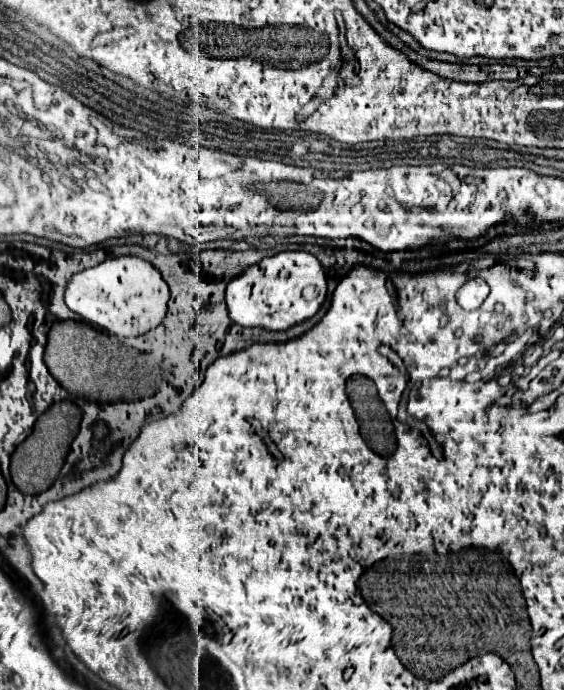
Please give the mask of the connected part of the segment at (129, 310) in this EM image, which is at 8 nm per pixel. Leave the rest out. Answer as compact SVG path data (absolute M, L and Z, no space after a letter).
M133 255L107 259L91 269L79 271L71 275L65 287L65 305L115 337L137 337L161 325L167 313L167 301L169 287L161 273L149 261Z

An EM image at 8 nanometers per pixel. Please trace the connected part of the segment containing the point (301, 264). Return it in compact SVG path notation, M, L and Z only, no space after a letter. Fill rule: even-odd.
M286 250L273 257L263 257L259 263L247 267L245 273L233 277L227 285L225 301L227 301L227 309L229 309L229 319L237 325L285 331L291 325L313 317L319 311L319 307L323 305L325 295L327 295L327 281L325 281L325 273L323 273L323 267L317 261L317 257L304 250Z

